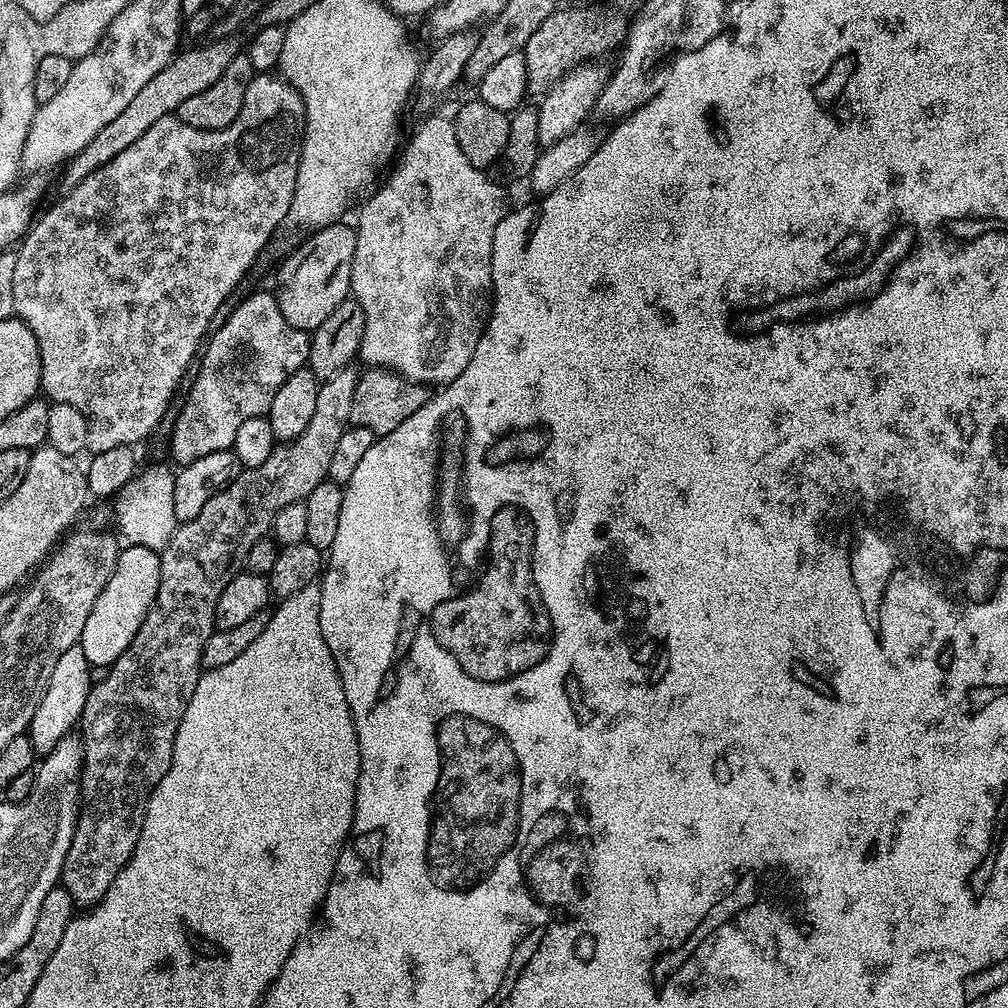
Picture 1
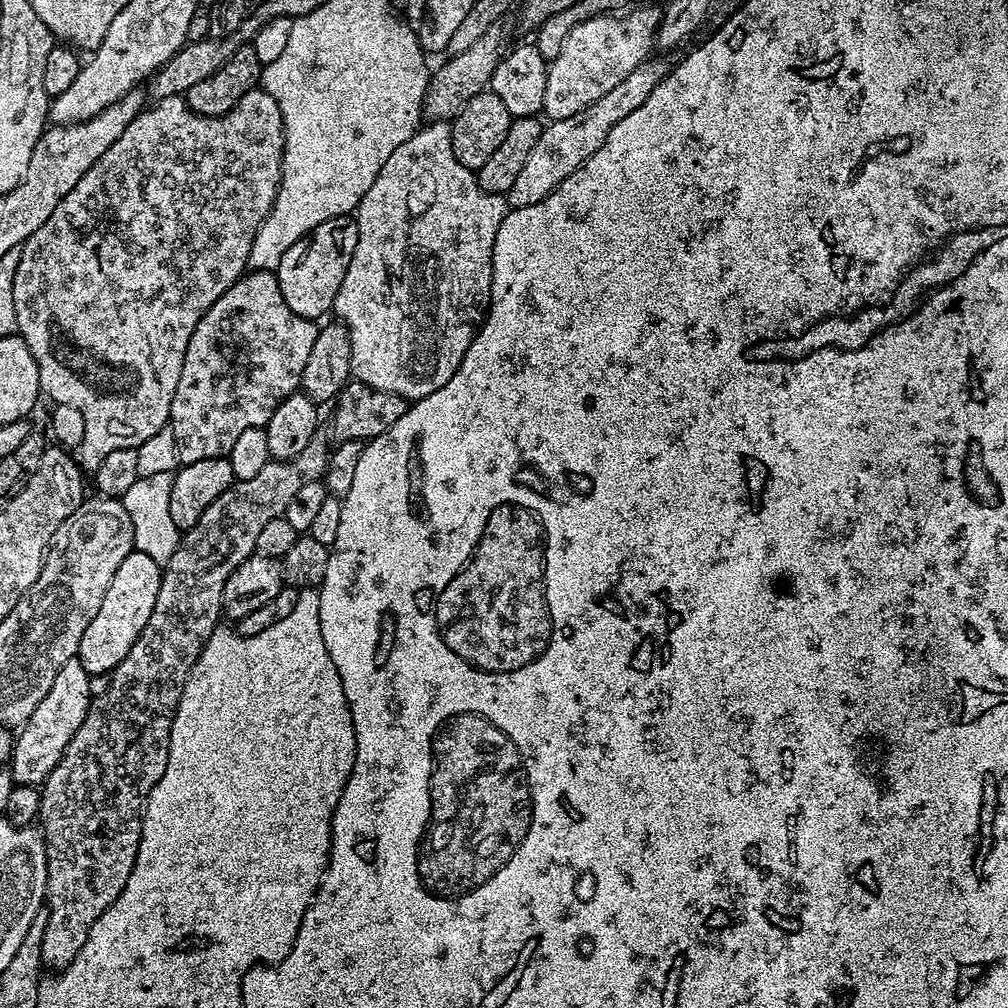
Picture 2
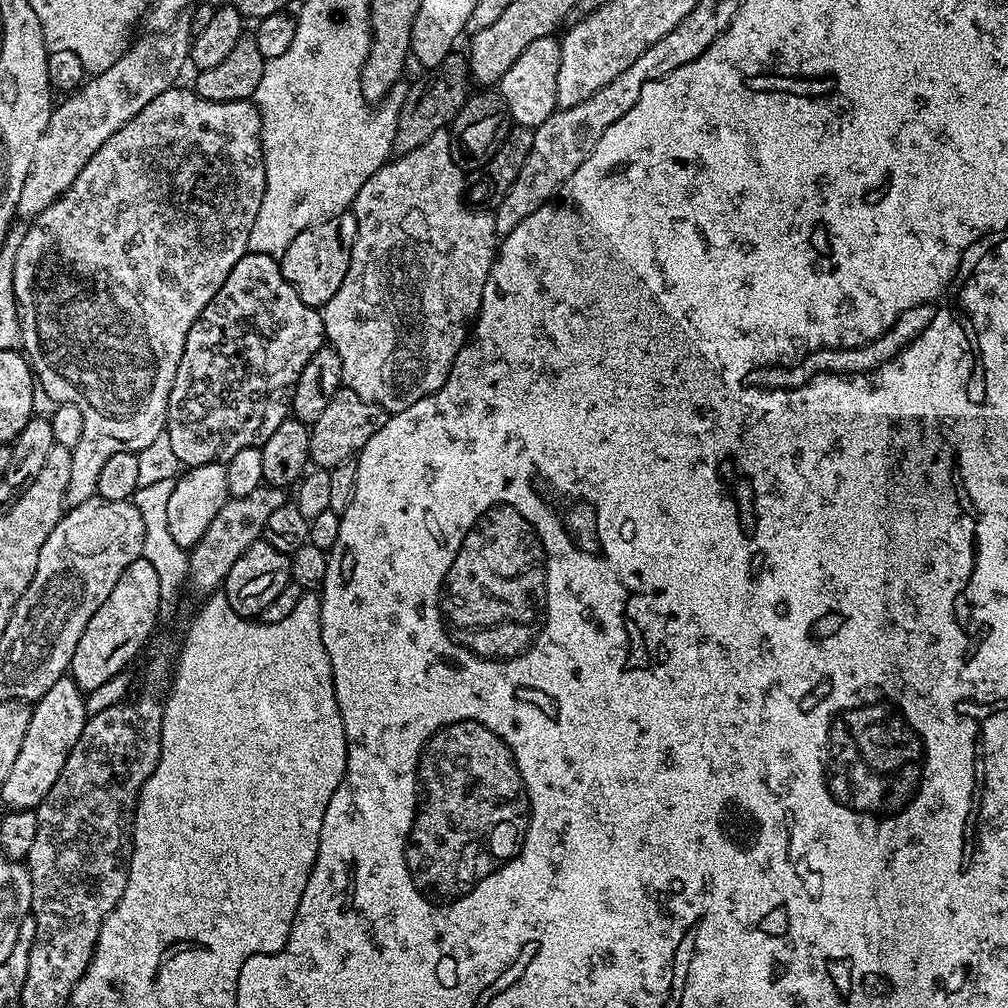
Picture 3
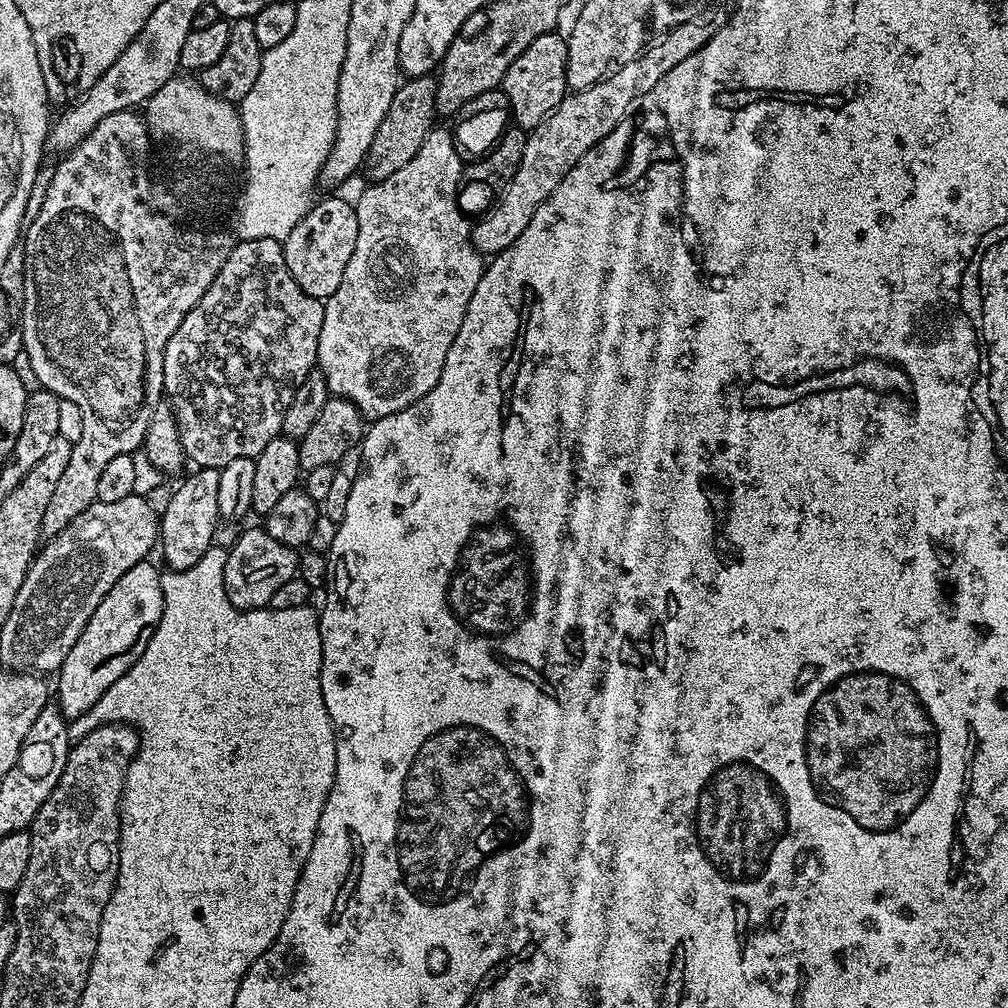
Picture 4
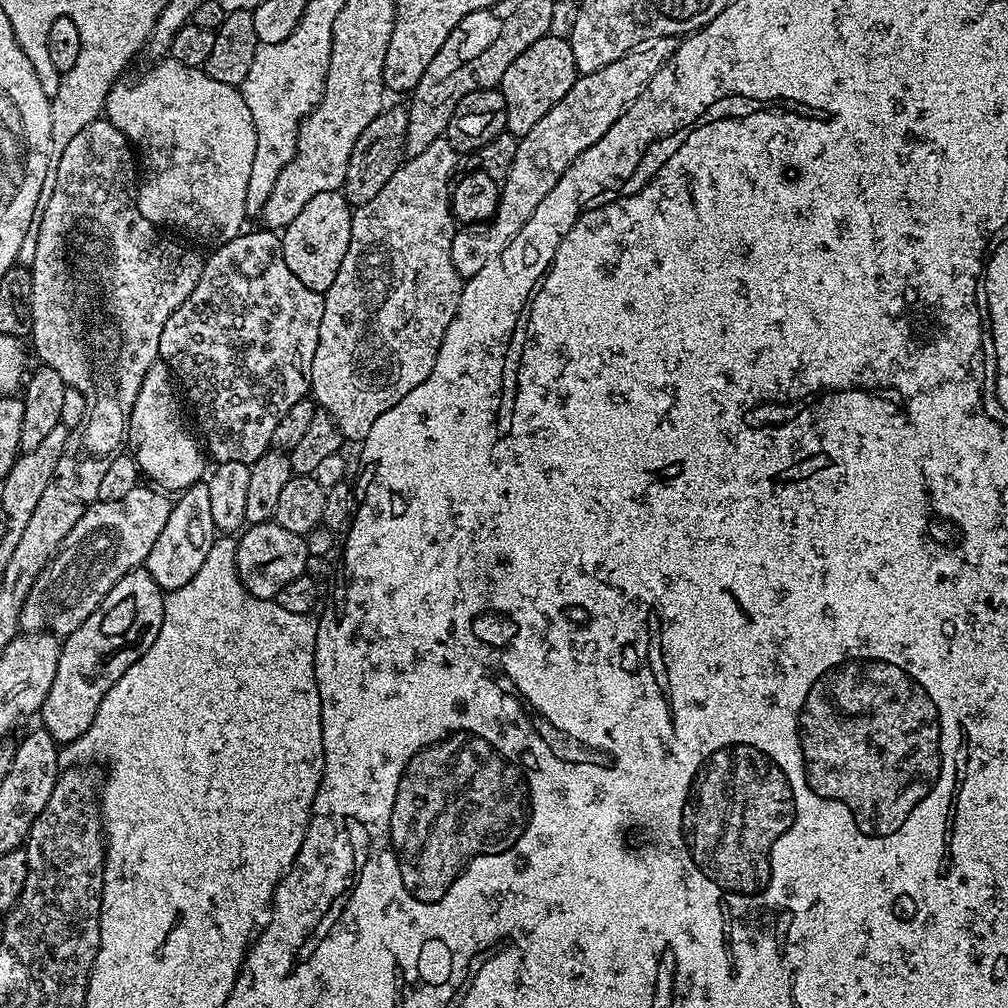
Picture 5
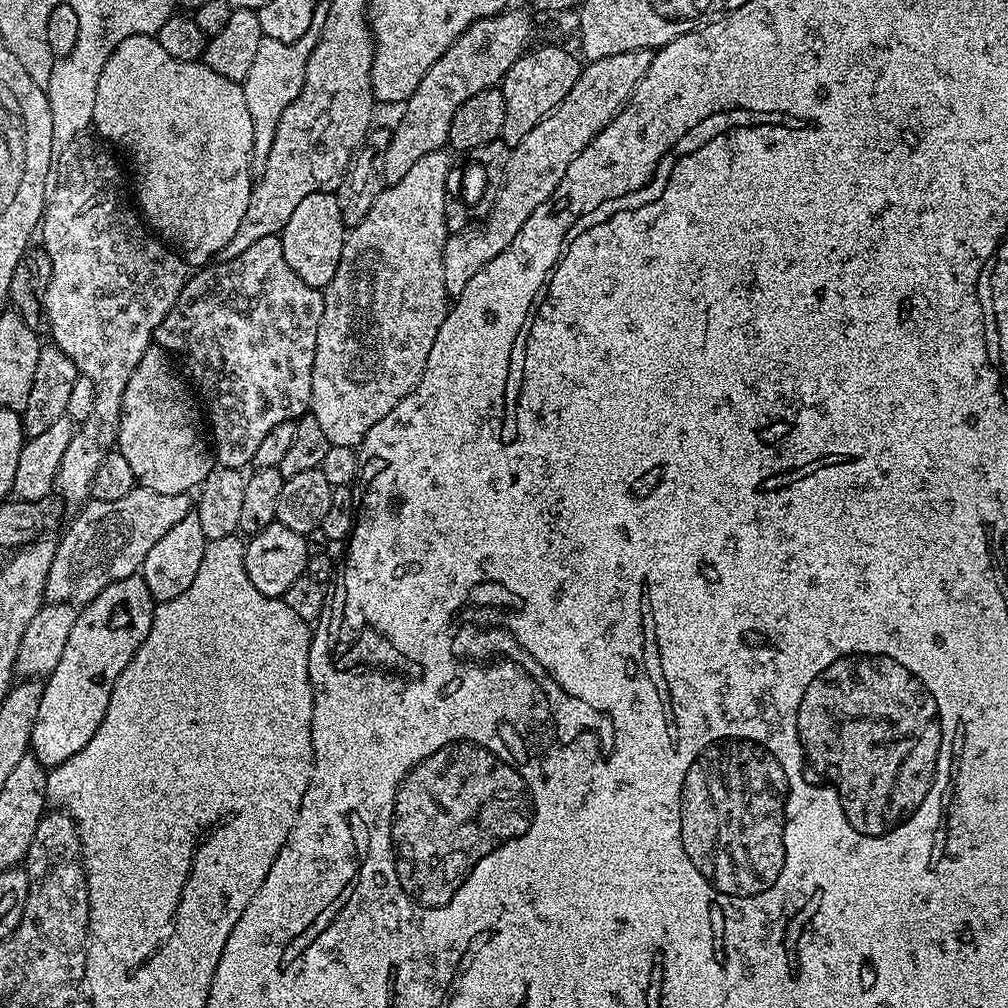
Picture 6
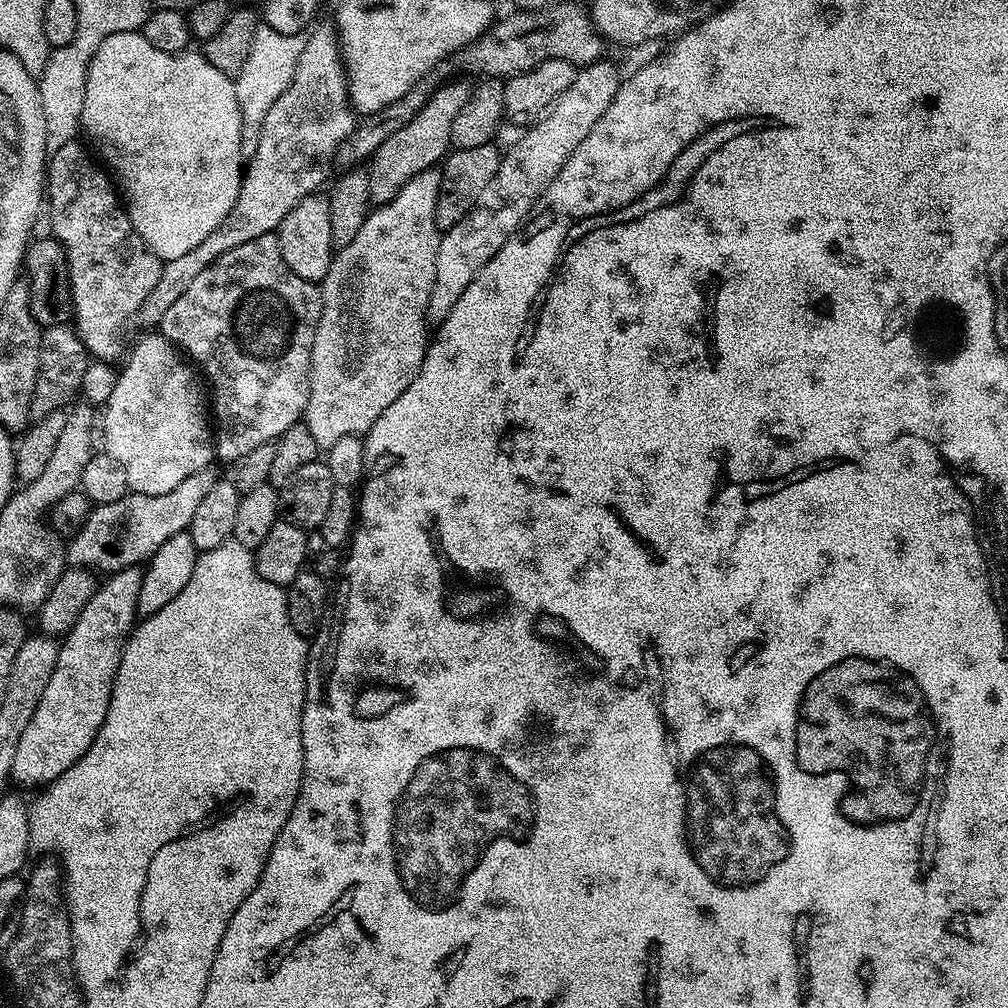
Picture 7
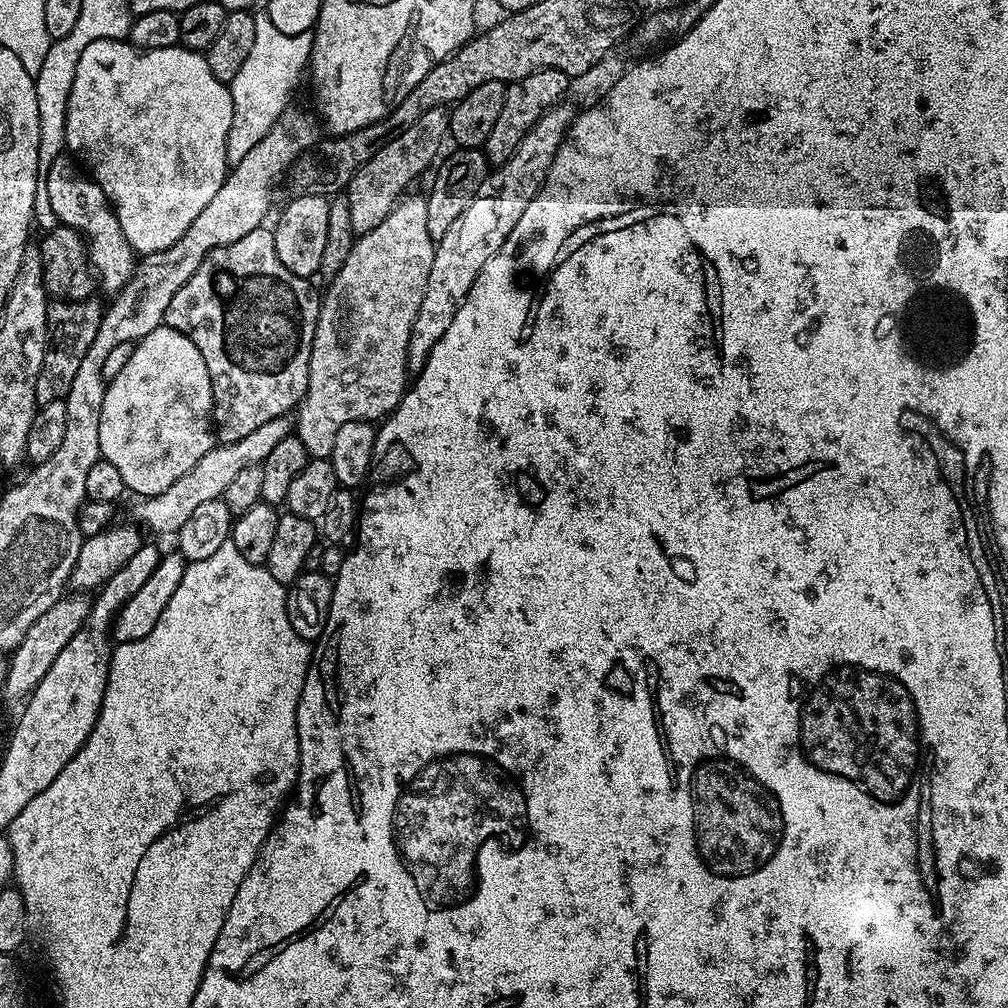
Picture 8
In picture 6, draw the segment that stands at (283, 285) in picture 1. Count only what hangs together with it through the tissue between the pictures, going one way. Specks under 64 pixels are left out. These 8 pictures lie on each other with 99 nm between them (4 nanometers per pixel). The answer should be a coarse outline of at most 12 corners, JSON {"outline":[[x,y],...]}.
{"outline":[[335,191],[306,194],[279,238],[290,270],[327,288],[346,239]]}

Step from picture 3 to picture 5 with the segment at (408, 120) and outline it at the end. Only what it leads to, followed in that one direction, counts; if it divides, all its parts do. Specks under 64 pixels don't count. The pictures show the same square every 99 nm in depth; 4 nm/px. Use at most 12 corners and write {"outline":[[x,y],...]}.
{"outline":[[385,107],[362,130],[342,189],[370,202],[405,159],[408,109]]}

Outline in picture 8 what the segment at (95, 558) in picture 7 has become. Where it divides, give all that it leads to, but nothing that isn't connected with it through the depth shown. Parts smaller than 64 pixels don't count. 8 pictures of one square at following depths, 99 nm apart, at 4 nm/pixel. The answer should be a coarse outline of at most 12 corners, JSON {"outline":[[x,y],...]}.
{"outline":[[279,416],[217,443],[174,486],[137,499],[131,519],[176,534],[243,468],[263,465],[290,435]]}

